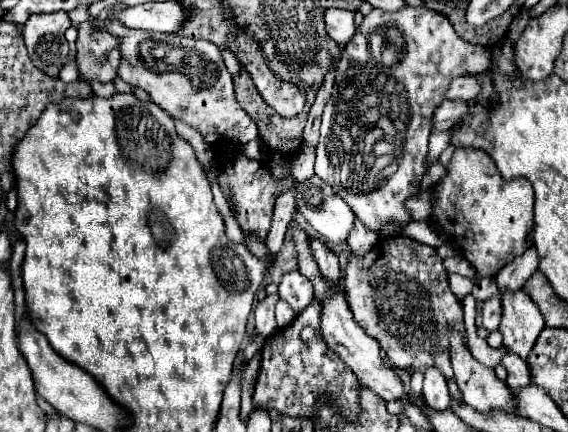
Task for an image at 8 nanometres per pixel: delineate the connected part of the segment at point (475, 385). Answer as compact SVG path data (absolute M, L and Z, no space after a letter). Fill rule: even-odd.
M448 330L448 340L450 340L450 362L452 362L454 378L456 378L460 392L462 392L464 402L470 404L474 410L478 410L482 414L488 414L492 408L498 408L498 410L512 414L514 412L514 396L508 390L508 386L496 378L492 368L486 368L484 364L476 362L476 358L464 346L462 334L456 334L456 330Z

